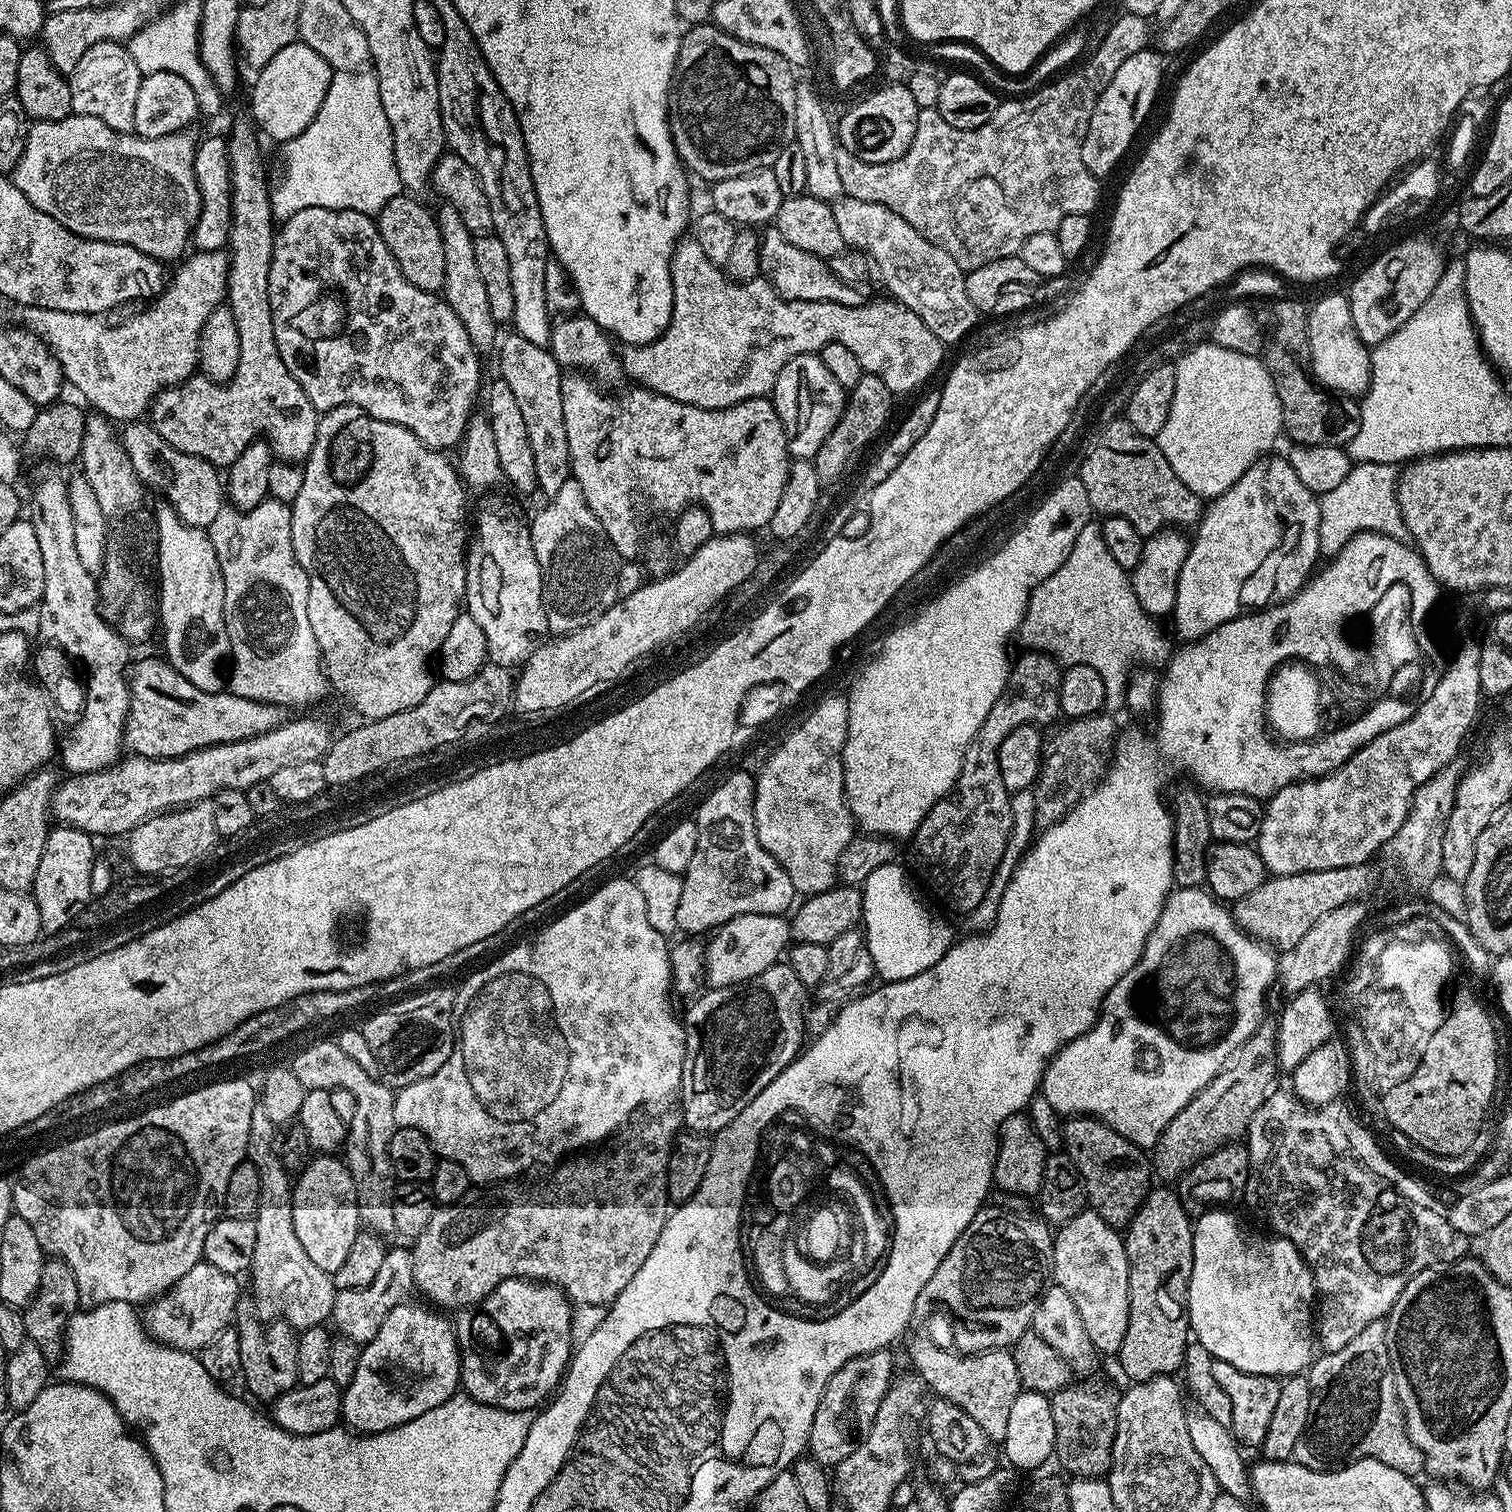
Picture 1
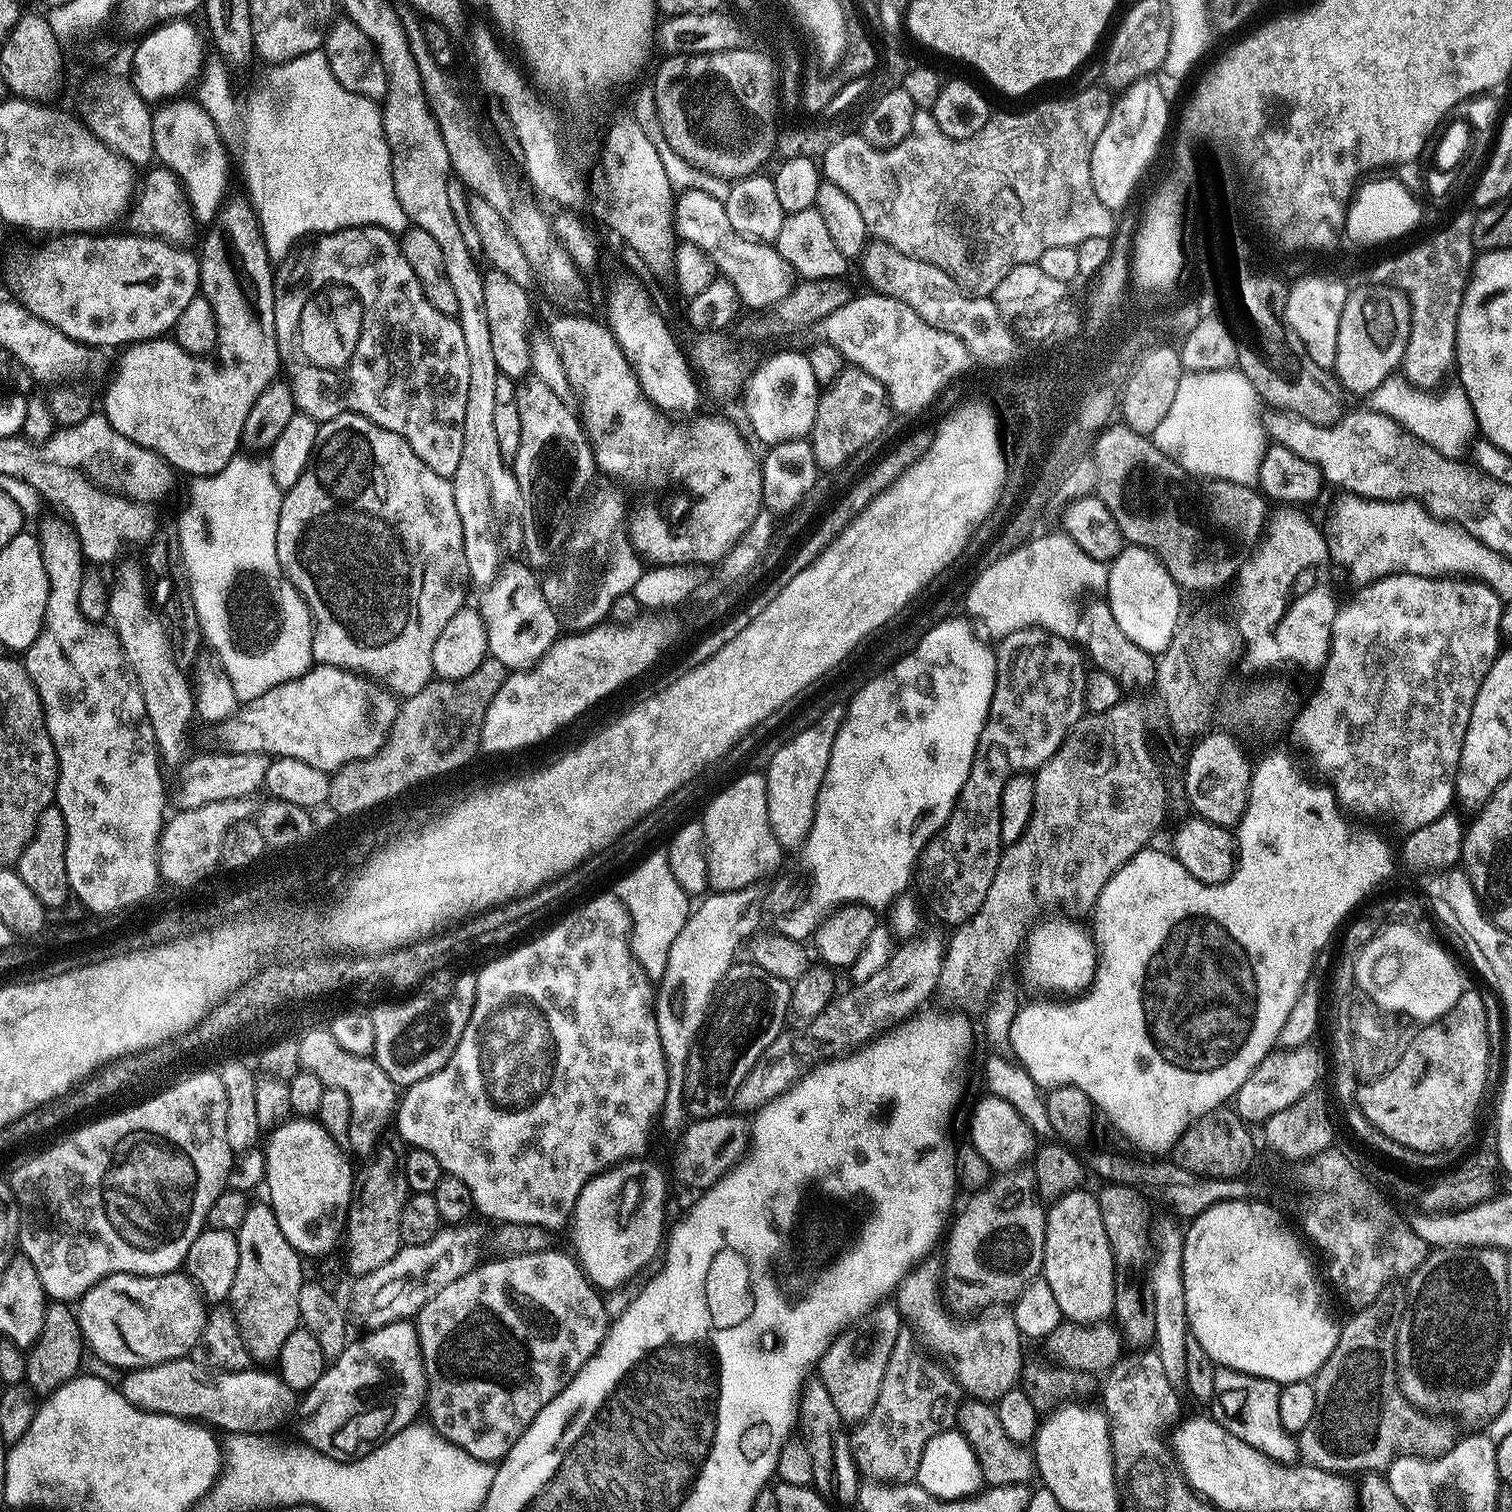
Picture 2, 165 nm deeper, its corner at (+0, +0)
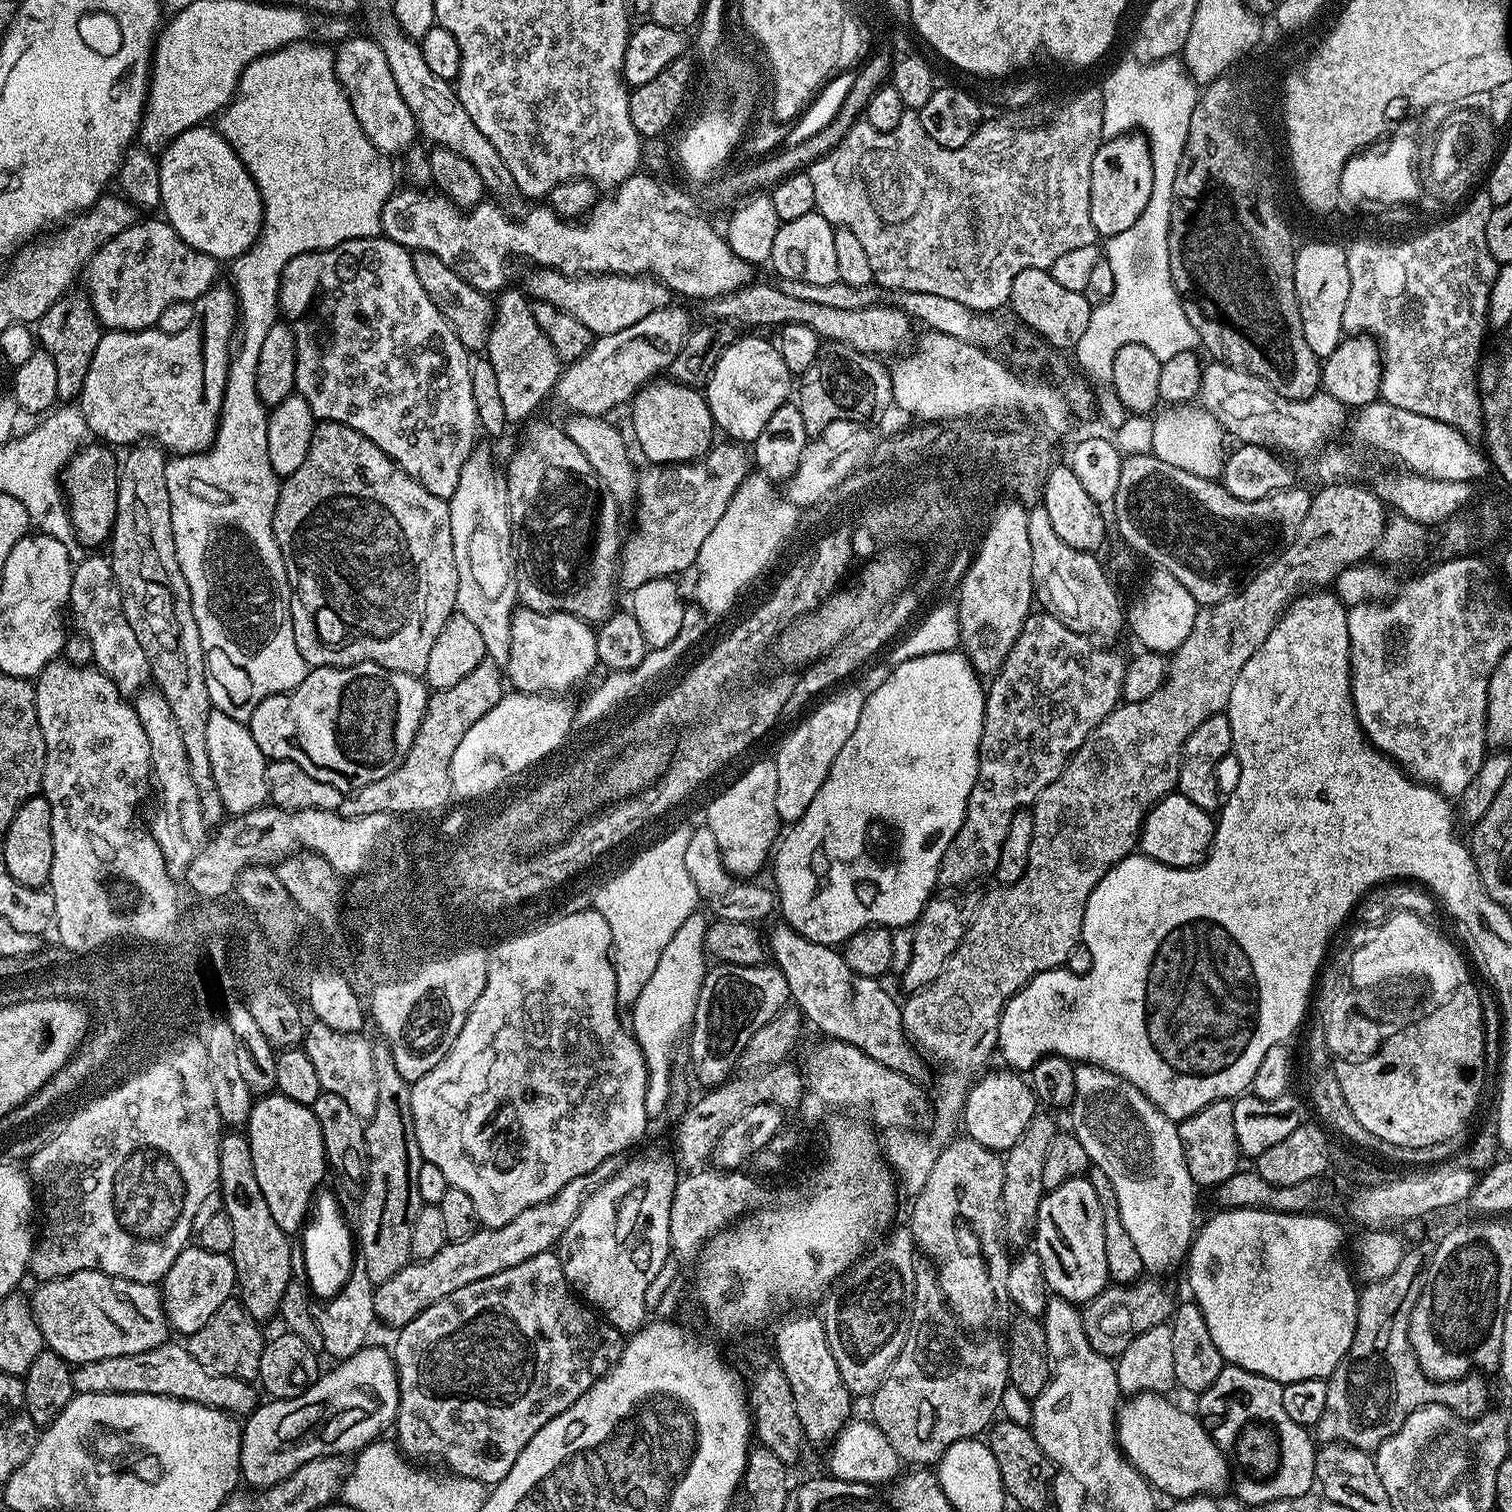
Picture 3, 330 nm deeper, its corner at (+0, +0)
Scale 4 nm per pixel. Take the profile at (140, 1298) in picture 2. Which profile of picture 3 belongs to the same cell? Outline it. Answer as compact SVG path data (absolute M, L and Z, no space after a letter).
M91 1268L75 1272L73 1276L63 1276L61 1280L45 1280L39 1287L30 1296L38 1330L42 1330L45 1345L68 1361L69 1365L79 1366L106 1358L145 1353L146 1350L167 1343L169 1339L170 1325L164 1310L164 1298L161 1289L155 1284L134 1282Z

